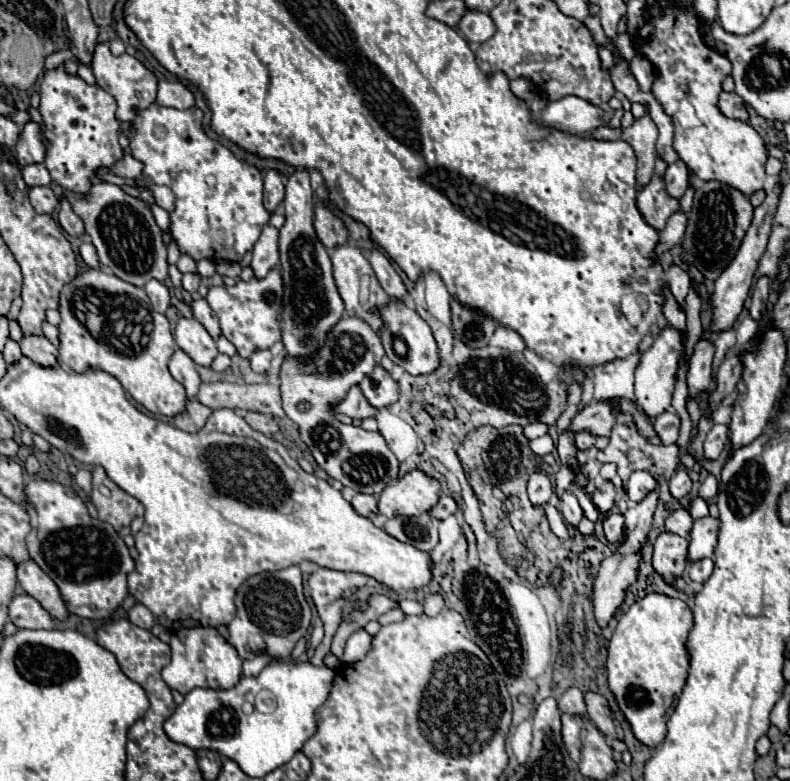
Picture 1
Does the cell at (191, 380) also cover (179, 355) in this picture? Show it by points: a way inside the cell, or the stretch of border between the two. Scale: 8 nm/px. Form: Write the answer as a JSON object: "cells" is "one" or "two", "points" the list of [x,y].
{"cells":"one","points":[[185,368]]}

